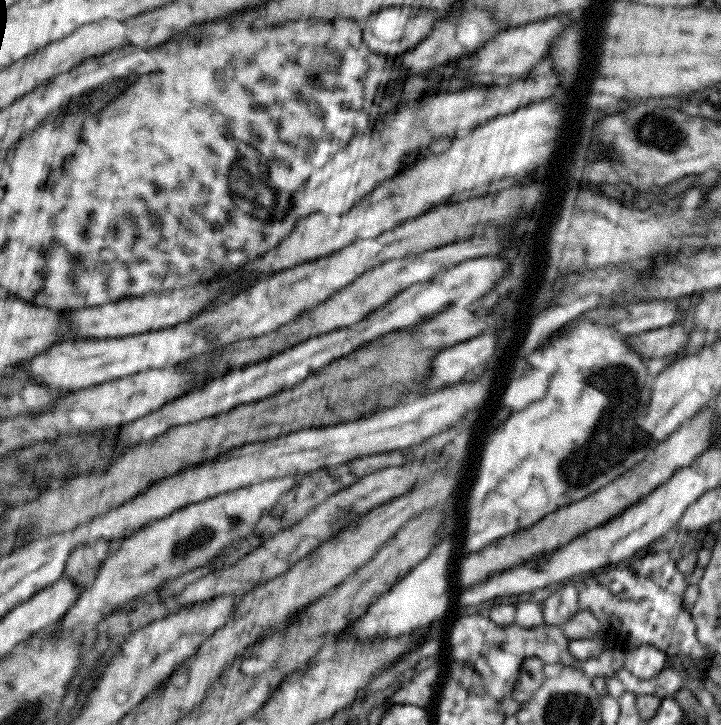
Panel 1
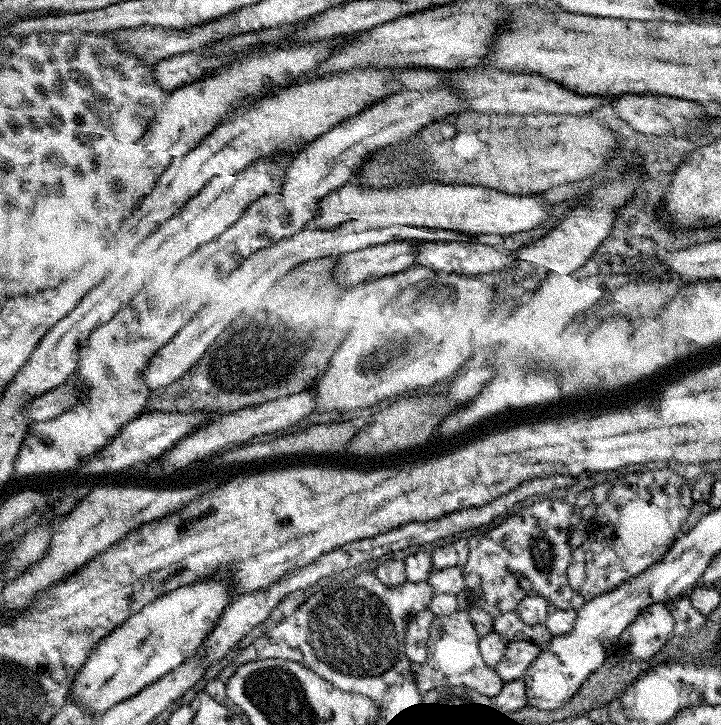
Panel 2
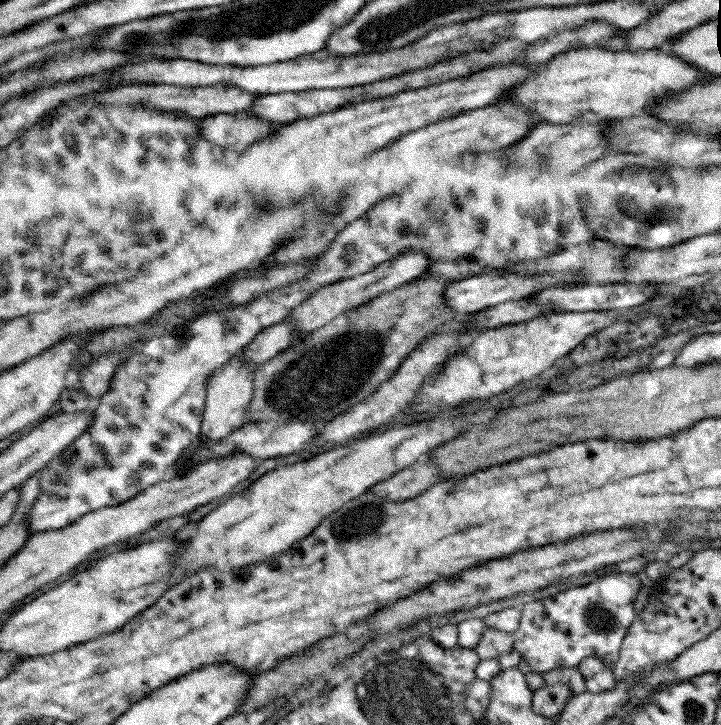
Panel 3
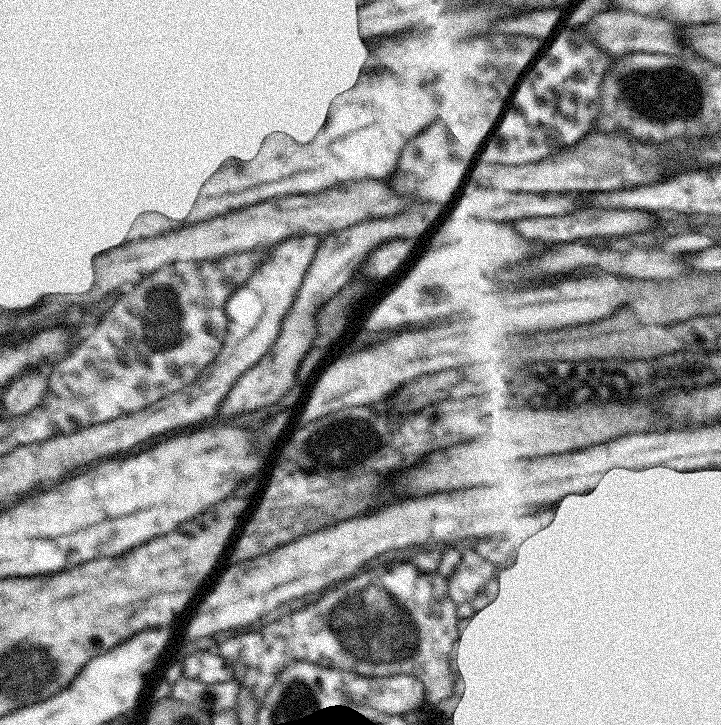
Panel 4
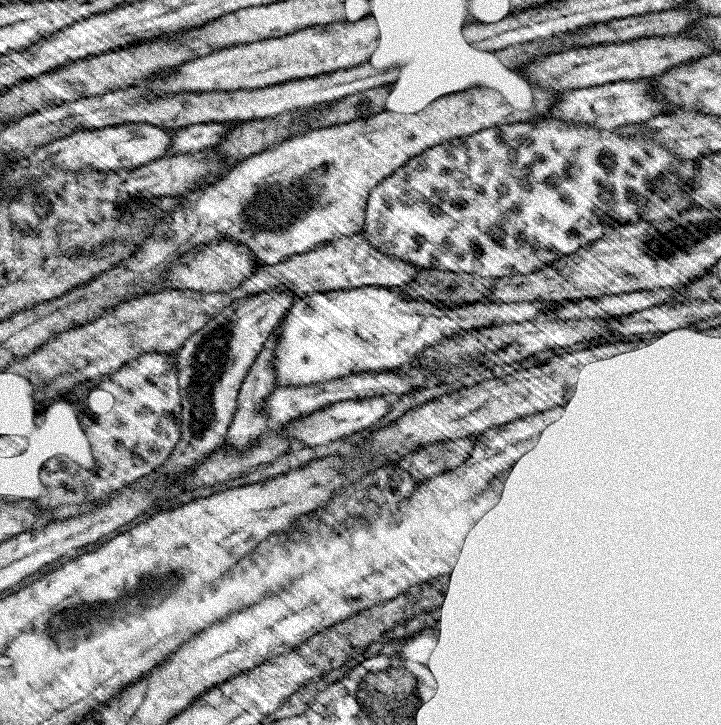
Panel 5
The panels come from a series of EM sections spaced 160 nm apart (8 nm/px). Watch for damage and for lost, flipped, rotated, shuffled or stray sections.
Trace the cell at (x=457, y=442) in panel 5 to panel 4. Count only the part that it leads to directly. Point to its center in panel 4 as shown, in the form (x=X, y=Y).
(x=428, y=390)

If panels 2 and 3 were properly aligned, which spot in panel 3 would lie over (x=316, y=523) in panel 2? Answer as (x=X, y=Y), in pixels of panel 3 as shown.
(x=367, y=593)

